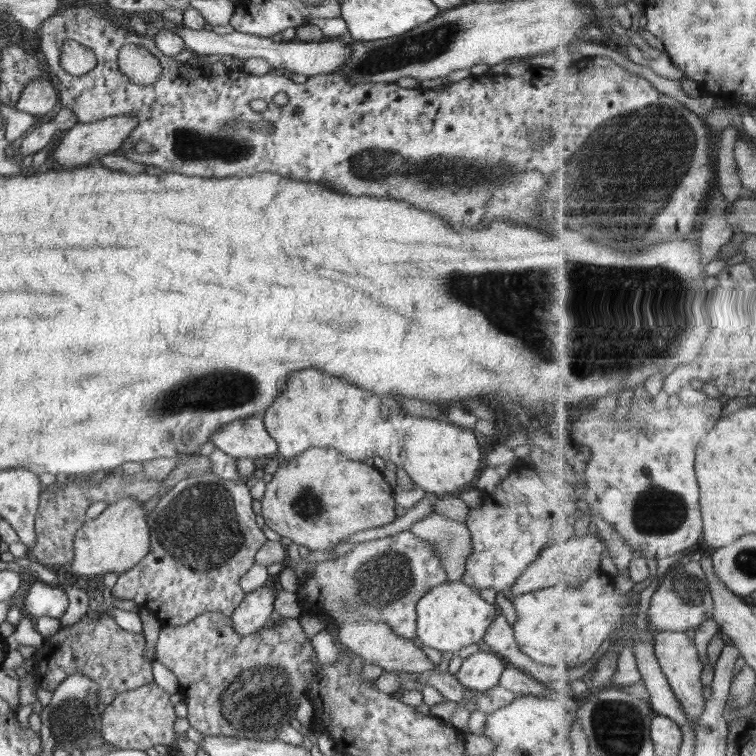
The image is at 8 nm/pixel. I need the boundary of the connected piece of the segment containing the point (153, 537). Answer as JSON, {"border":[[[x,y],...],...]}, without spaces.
{"border":[[[202,474],[202,476],[190,476],[190,478],[182,479],[178,481],[172,489],[170,489],[156,505],[156,508],[149,512],[147,516],[148,528],[150,529],[150,551],[148,555],[134,566],[130,568],[128,572],[124,572],[118,576],[118,581],[114,584],[111,589],[111,594],[118,601],[131,600],[139,605],[141,609],[146,609],[147,611],[152,611],[154,616],[159,619],[159,622],[164,625],[176,625],[181,626],[187,624],[206,614],[208,611],[218,611],[224,616],[231,616],[233,610],[236,609],[245,598],[247,592],[238,586],[242,576],[250,570],[254,565],[254,559],[256,559],[256,554],[259,548],[266,542],[266,537],[264,533],[258,529],[256,525],[256,515],[252,509],[253,498],[250,495],[250,490],[246,483],[239,483],[234,481],[229,481],[226,479],[220,479],[218,475]]]}

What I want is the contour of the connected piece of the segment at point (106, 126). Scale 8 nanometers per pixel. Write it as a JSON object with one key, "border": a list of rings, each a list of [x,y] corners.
{"border":[[[130,115],[114,116],[94,123],[76,123],[60,138],[58,148],[53,152],[54,160],[68,168],[77,167],[80,164],[89,164],[91,166],[100,161],[105,155],[121,149],[121,146],[129,138],[137,124],[138,119],[130,117]]]}

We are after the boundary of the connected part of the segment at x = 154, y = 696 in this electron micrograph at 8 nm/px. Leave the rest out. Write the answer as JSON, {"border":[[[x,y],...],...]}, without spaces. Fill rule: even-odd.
{"border":[[[155,682],[145,684],[127,692],[122,692],[111,704],[102,708],[101,736],[118,749],[145,751],[154,744],[166,747],[175,745],[176,714],[170,702],[170,694]]]}

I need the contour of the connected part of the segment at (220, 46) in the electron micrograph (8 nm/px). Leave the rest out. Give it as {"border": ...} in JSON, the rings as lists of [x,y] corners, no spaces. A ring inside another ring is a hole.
{"border":[[[183,23],[168,24],[164,29],[169,27],[184,39],[185,48],[190,48],[196,55],[212,57],[215,54],[226,54],[226,56],[229,54],[244,60],[262,57],[267,60],[272,71],[282,72],[284,70],[285,72],[305,75],[306,77],[335,73],[338,67],[345,65],[351,51],[351,48],[349,48],[350,42],[344,43],[344,41],[340,40],[306,43],[296,40],[274,40],[273,38],[260,37],[236,30],[232,33],[220,35],[206,29],[192,30],[187,26],[183,26]]]}

